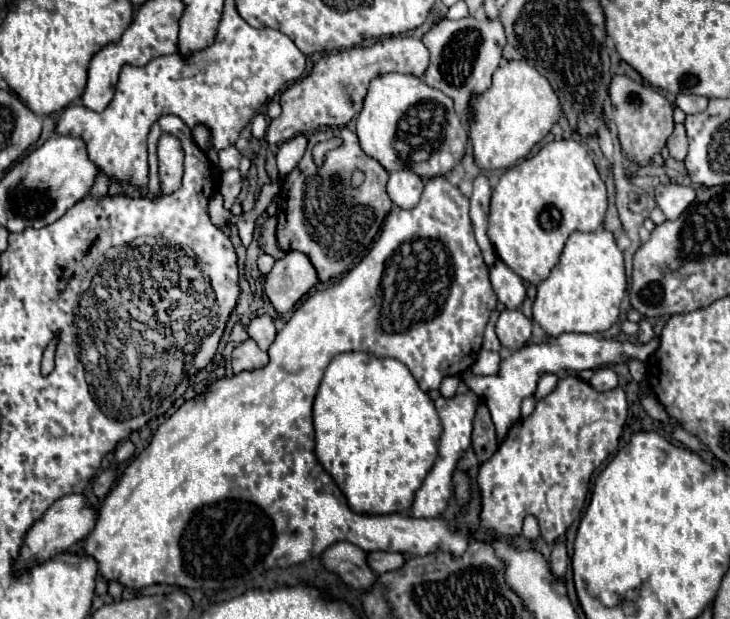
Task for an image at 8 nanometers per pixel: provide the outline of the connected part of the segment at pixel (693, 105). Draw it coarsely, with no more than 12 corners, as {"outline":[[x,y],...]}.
{"outline":[[678,94],[676,106],[684,114],[698,114],[708,98]]}

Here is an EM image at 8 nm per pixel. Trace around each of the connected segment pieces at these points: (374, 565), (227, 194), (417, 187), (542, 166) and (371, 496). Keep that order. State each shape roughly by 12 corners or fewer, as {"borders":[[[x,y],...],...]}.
{"borders":[[[368,552],[370,568],[376,574],[398,570],[404,564],[402,554]],[[230,168],[220,178],[220,194],[230,210],[242,190],[238,168]],[[392,172],[386,184],[390,200],[414,208],[420,200],[420,176]],[[552,140],[492,192],[488,238],[540,284],[607,189],[576,140]],[[338,354],[316,458],[360,514],[406,514],[442,424],[410,370]]]}

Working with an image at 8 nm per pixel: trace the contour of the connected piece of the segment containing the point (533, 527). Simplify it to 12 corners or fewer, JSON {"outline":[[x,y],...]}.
{"outline":[[534,516],[524,520],[524,538],[536,542],[538,522]]}

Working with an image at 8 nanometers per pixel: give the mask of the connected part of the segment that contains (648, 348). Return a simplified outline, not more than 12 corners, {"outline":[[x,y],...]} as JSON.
{"outline":[[562,334],[526,344],[494,376],[464,382],[490,408],[498,442],[542,374],[646,362],[658,338]]}

